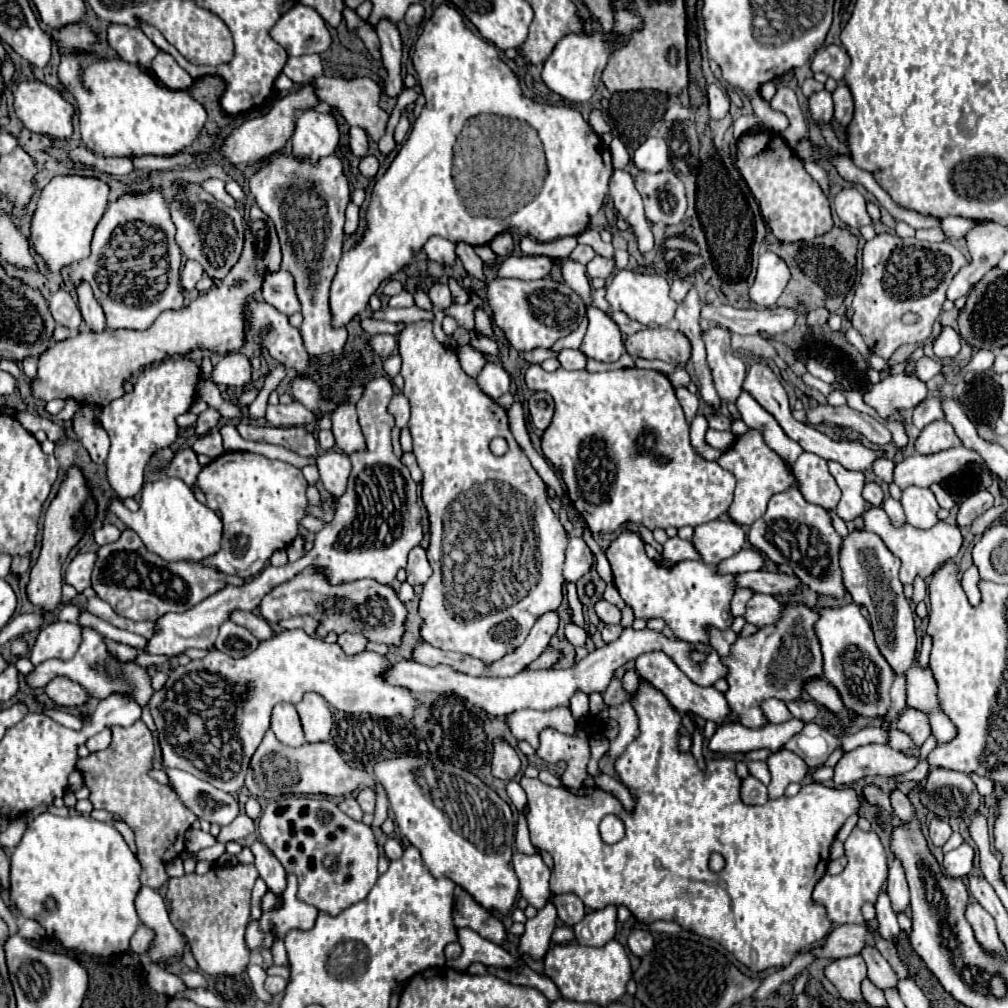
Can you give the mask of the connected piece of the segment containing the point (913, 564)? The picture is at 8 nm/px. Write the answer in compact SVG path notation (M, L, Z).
M872 507L864 513L864 529L880 535L884 545L902 561L902 567L900 567L900 581L902 583L914 583L916 577L928 579L946 561L956 557L956 553L960 551L960 545L962 545L962 533L956 525L948 525L944 521L938 521L932 529L926 529L926 531L916 529L908 523L896 527L890 521L890 517L884 513L882 507Z

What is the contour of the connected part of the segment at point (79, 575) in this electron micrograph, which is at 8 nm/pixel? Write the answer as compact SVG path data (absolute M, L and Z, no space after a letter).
M78 553L66 569L66 575L64 575L66 583L74 585L76 591L90 587L90 573L92 573L94 561L96 561L94 553Z

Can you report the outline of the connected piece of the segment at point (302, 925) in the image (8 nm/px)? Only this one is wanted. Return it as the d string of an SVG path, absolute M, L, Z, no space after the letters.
M294 875L286 877L286 889L282 891L282 895L274 895L272 891L266 891L262 897L262 915L260 919L250 919L248 927L246 927L246 945L250 951L262 951L262 949L272 949L274 941L284 937L288 931L292 929L312 929L318 909L310 907L308 903L302 903L298 899L298 881L294 879Z

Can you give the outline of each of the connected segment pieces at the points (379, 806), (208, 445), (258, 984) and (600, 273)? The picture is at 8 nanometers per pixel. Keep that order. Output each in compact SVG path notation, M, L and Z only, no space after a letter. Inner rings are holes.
M378 783L378 795L376 795L376 811L374 811L374 823L372 827L380 827L384 823L384 819L388 817L388 799L386 793L382 789L382 785Z
M208 431L206 435L202 435L202 437L198 437L194 441L192 449L196 453L204 453L204 455L216 459L216 457L220 457L224 453L224 449L222 449L222 437L220 437L218 431Z
M250 963L248 967L246 967L246 973L248 973L248 977L250 977L250 981L252 981L252 987L254 987L254 993L262 999L262 1001L270 1001L272 997L264 991L264 979L266 979L266 973L264 973L264 969L260 967L260 965L254 965L254 963Z
M596 255L586 265L586 273L588 273L588 269L590 269L590 277L610 277L614 273L614 269L616 269L616 261L614 261L614 257L606 259L606 257Z

